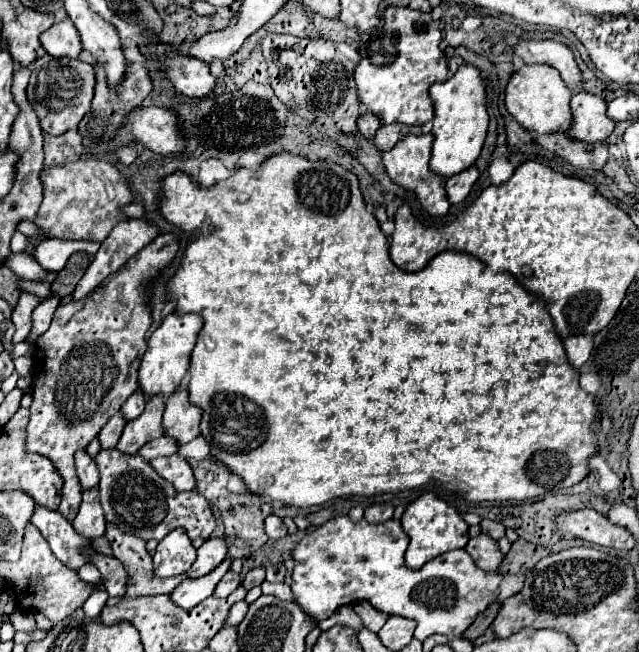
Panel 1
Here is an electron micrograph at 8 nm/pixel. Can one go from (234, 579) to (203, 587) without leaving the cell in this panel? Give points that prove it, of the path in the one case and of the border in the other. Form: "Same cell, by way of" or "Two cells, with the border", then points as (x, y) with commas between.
Two cells, with the border (213, 595), (214, 590), (218, 585), (218, 582), (220, 582), (220, 580), (222, 580), (222, 578), (230, 570)

